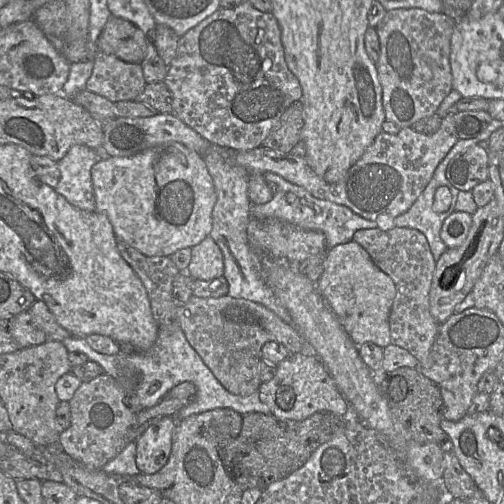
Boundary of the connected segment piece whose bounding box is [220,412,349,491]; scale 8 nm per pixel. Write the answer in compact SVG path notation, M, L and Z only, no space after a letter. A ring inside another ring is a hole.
M258 412L248 413L243 415L239 435L220 449L221 461L227 474L243 491L252 488L264 490L301 468L319 446L342 430L347 417L316 412L304 420L295 421Z

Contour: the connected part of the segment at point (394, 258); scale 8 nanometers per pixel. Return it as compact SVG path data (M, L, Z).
M395 227L385 231L379 228L360 229L353 234L352 241L366 250L374 264L386 273L395 284L396 295L389 315L391 344L409 351L419 361L419 365L425 363L441 325L430 312L429 292L436 261L425 235L418 230L406 227Z

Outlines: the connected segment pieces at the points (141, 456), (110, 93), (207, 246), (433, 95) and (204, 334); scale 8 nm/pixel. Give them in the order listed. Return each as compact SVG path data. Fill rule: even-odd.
M166 416L151 424L136 440L136 464L143 474L155 474L169 460L177 420Z
M98 52L86 89L113 103L135 101L146 86L141 63L126 62Z
M209 235L191 248L186 273L192 279L209 281L223 276L223 255Z
M420 8L387 11L378 23L380 56L376 68L386 121L400 128L412 127L419 120L434 115L453 90L450 52L456 23L443 13L430 13Z
M194 295L180 307L177 307L176 321L182 328L189 344L202 358L221 385L230 393L239 396L249 396L259 390L261 385L259 363L261 349L269 341L284 345L290 354L302 353L308 350L307 345L296 327L285 323L274 312L261 304L228 295L213 298L201 298Z

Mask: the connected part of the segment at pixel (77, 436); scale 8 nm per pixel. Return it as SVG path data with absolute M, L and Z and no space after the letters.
M106 373L82 382L69 402L70 426L59 435L60 447L87 469L102 470L128 445L128 430L136 422L137 413L124 404L125 395L120 384Z

